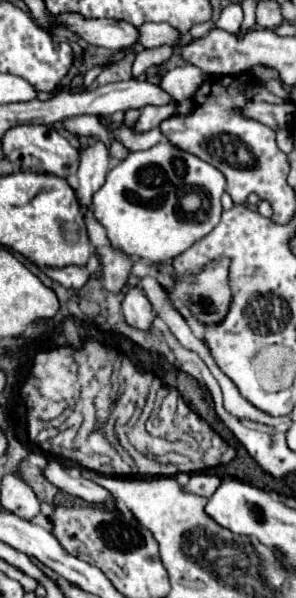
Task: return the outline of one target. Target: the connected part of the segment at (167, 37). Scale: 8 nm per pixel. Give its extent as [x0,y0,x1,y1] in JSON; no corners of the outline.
[138,22,182,50]

